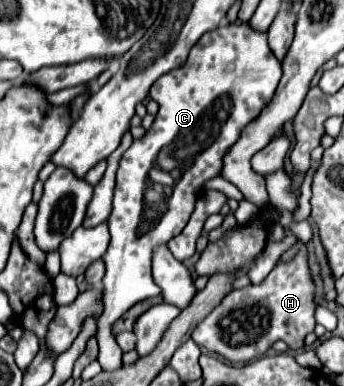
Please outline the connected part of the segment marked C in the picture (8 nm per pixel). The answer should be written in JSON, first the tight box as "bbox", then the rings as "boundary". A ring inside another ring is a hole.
{"bbox":[96,22,282,370],"boundary":[[[240,22],[240,24],[218,26],[206,32],[196,42],[196,46],[192,46],[184,66],[170,70],[168,74],[164,74],[152,84],[150,98],[158,102],[154,124],[144,132],[142,138],[134,138],[132,146],[124,152],[116,172],[112,212],[106,220],[110,230],[110,246],[102,256],[106,266],[106,274],[102,278],[104,310],[98,318],[98,334],[96,334],[100,346],[98,362],[102,364],[102,370],[116,370],[118,366],[122,366],[122,350],[112,334],[114,322],[124,312],[128,312],[136,302],[160,294],[150,274],[150,258],[154,246],[172,240],[176,234],[184,230],[194,210],[194,202],[198,200],[198,196],[202,196],[204,182],[220,176],[222,158],[238,142],[244,128],[254,118],[260,116],[262,106],[266,106],[266,102],[272,100],[280,78],[282,78],[282,68],[266,42],[266,32],[254,30],[250,22]]]}

